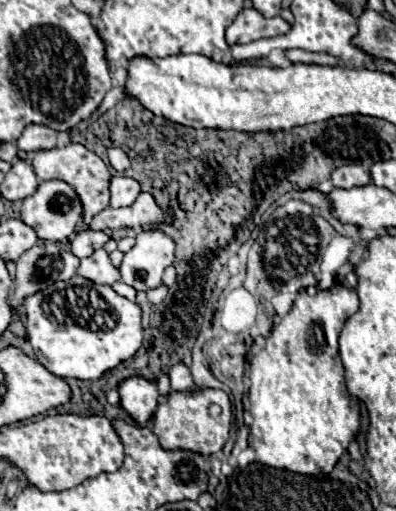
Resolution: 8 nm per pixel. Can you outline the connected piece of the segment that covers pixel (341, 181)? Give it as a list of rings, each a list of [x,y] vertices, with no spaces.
[[[359,164],[353,166],[341,166],[331,174],[331,182],[337,188],[353,188],[353,186],[367,186],[373,180],[369,178],[369,170],[365,170]]]

